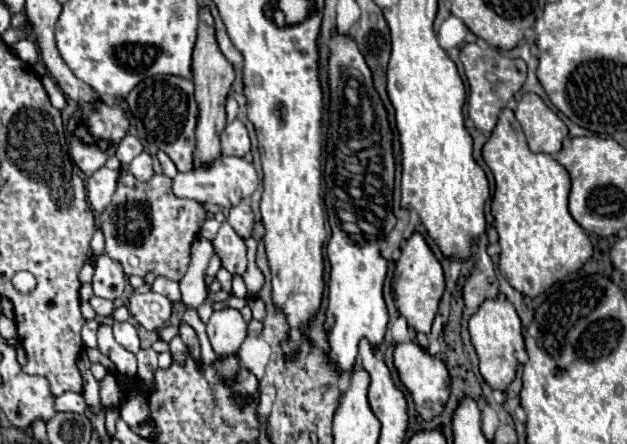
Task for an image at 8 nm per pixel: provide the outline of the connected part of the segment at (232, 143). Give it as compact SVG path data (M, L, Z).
M238 118L224 128L220 142L222 142L222 154L226 156L244 156L246 152L250 152L248 130Z

